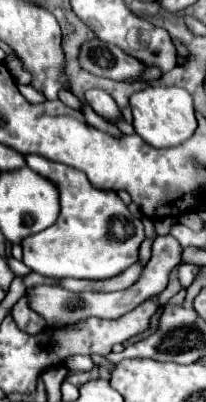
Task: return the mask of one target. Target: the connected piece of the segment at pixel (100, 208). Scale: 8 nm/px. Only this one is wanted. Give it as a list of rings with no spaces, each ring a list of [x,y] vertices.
[[[25,154],[25,162],[37,174],[53,180],[61,194],[61,212],[53,226],[23,240],[23,262],[49,278],[107,280],[139,260],[139,246],[145,240],[143,222],[137,220],[113,190],[95,188],[81,170],[53,162],[39,154]]]

